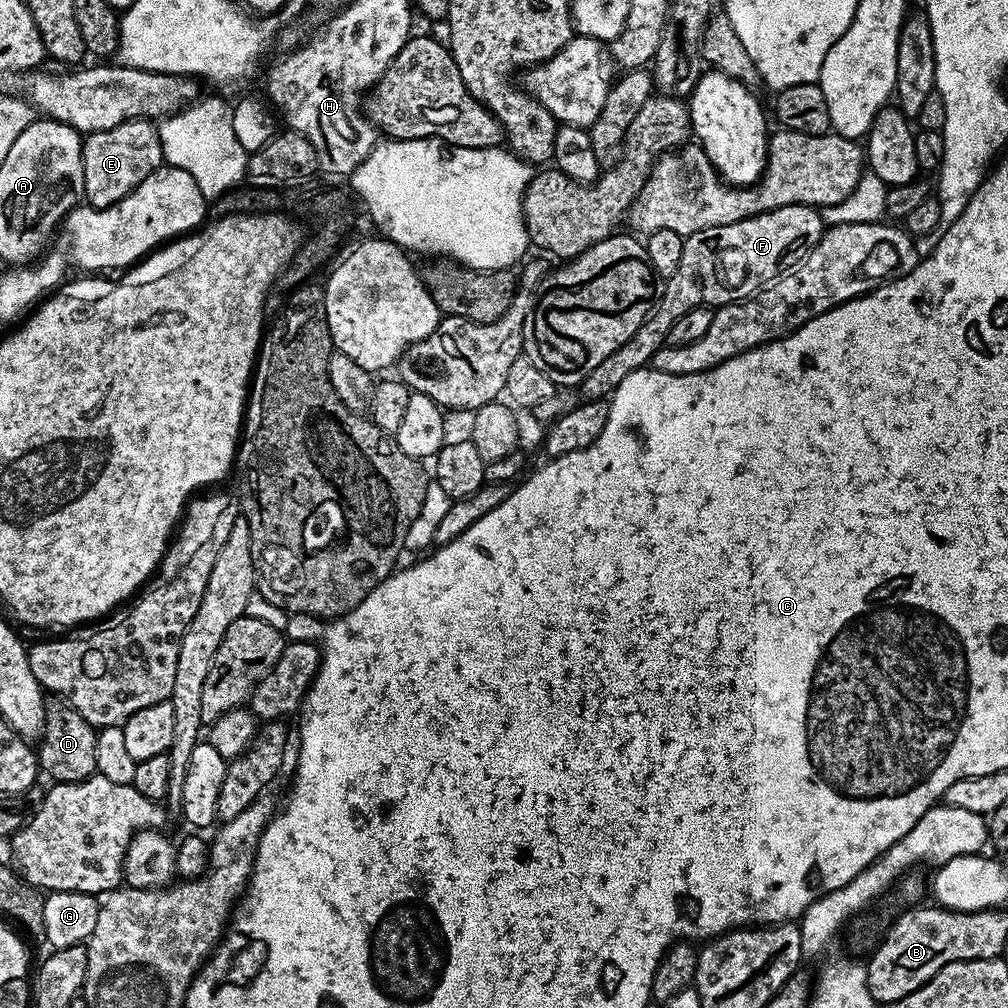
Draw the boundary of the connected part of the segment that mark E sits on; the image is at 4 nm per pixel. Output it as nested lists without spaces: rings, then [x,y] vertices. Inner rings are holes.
[[[151,119],[127,120],[110,130],[87,133],[82,140],[84,200],[93,208],[114,206],[164,163],[160,129]]]

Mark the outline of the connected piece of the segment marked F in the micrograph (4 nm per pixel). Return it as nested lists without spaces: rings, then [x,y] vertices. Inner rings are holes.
[[[791,204],[726,226],[710,226],[684,237],[678,270],[667,277],[665,284],[668,285],[665,288],[663,285],[648,319],[626,338],[626,342],[622,342],[622,346],[618,346],[618,350],[614,350],[614,354],[610,354],[610,358],[602,358],[602,362],[590,370],[582,385],[583,395],[590,400],[611,397],[630,374],[651,365],[656,351],[668,343],[670,326],[674,326],[686,310],[729,304],[753,296],[765,284],[777,280],[782,273],[804,260],[806,254],[818,246],[825,227],[821,209],[811,204]]]

